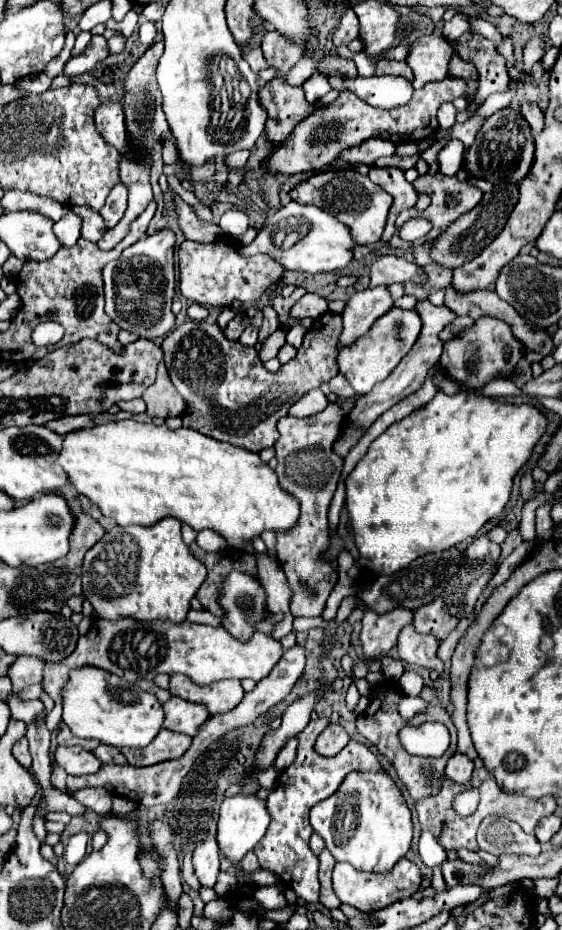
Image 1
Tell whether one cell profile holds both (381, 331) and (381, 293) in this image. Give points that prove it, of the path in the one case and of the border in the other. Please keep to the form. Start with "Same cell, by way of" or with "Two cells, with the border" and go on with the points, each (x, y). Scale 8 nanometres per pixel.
Two cells, with the border (338, 350), (348, 346), (348, 344), (355, 343), (359, 337), (366, 335), (367, 331), (373, 326), (373, 323), (394, 306)

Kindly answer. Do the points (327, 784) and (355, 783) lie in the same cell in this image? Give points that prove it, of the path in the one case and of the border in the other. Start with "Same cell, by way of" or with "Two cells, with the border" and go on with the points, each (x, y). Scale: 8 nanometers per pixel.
Two cells, with the border (313, 833), (312, 828), (310, 828), (310, 810), (317, 803), (331, 797), (343, 784), (347, 775), (350, 775), (352, 772), (378, 773), (384, 771)

